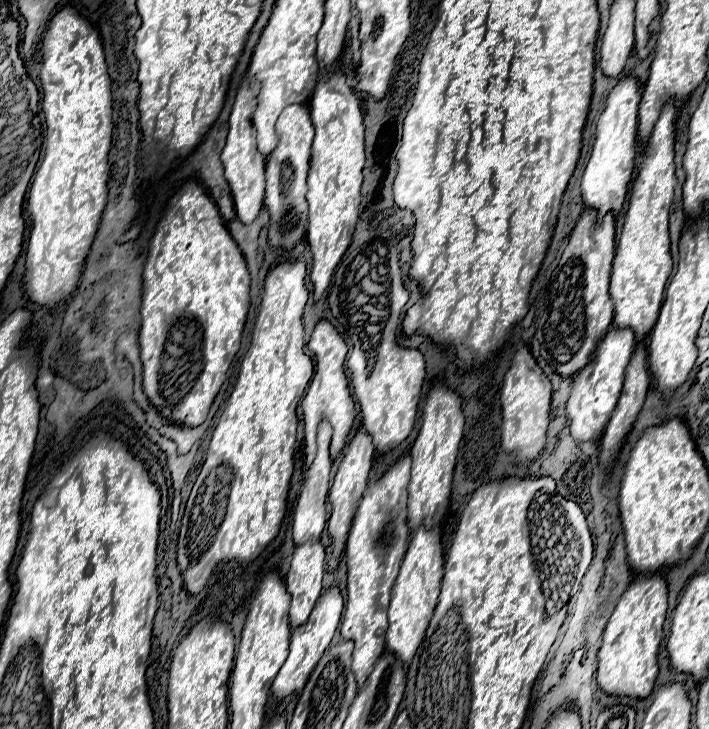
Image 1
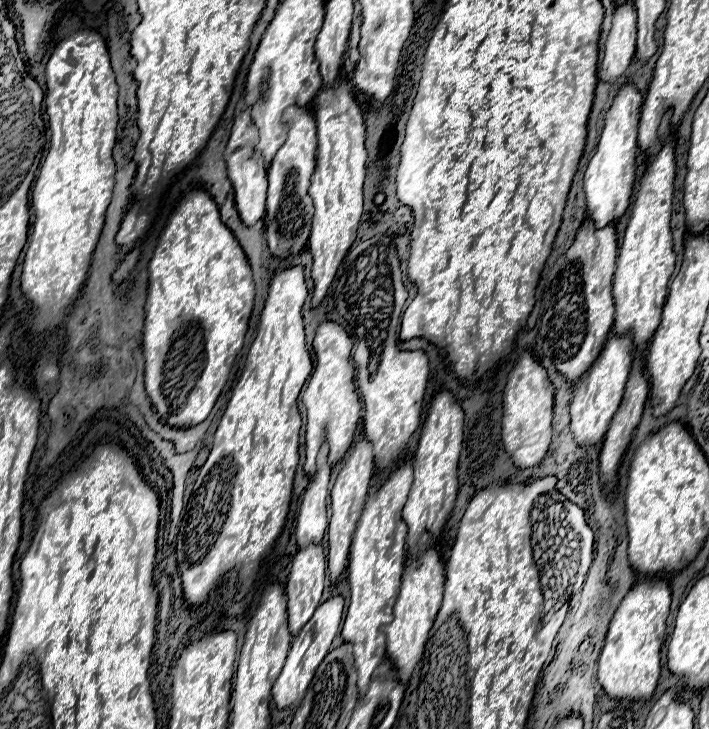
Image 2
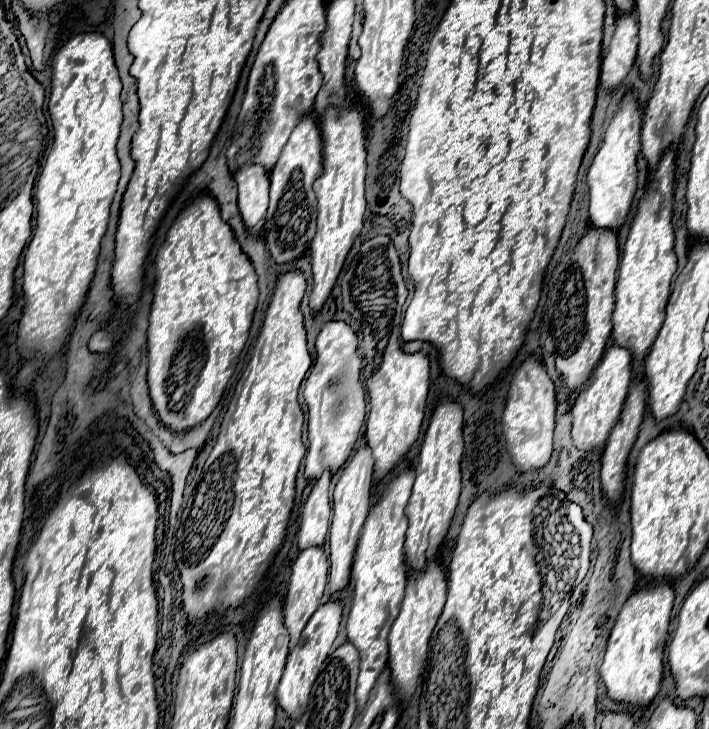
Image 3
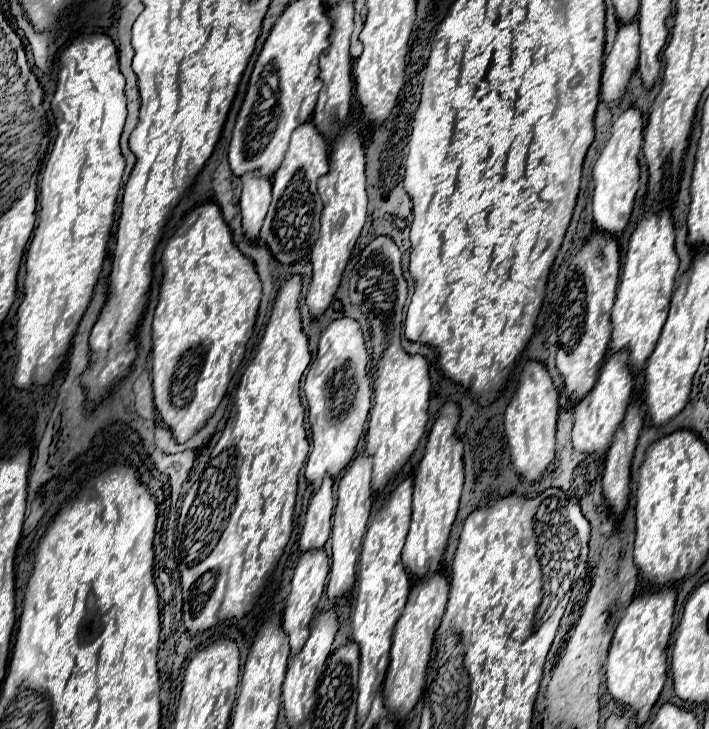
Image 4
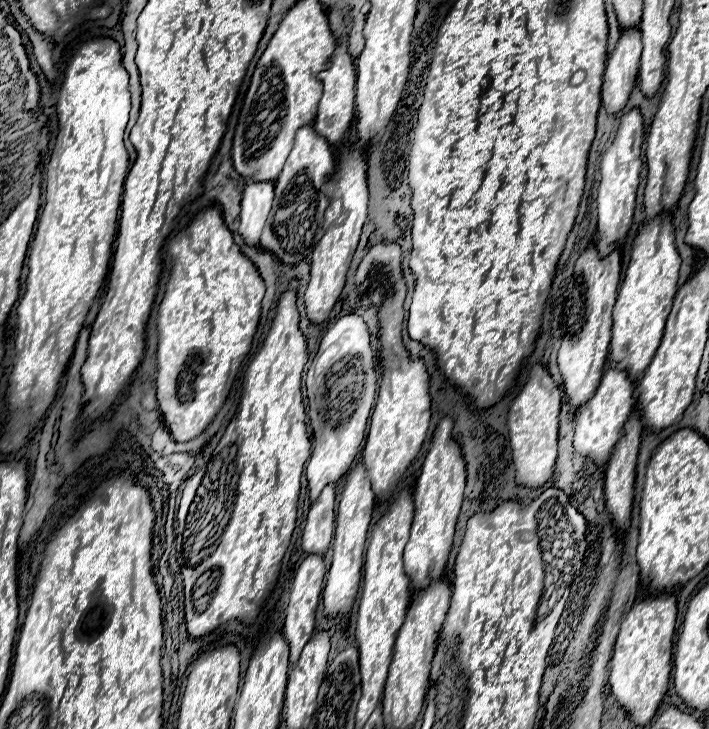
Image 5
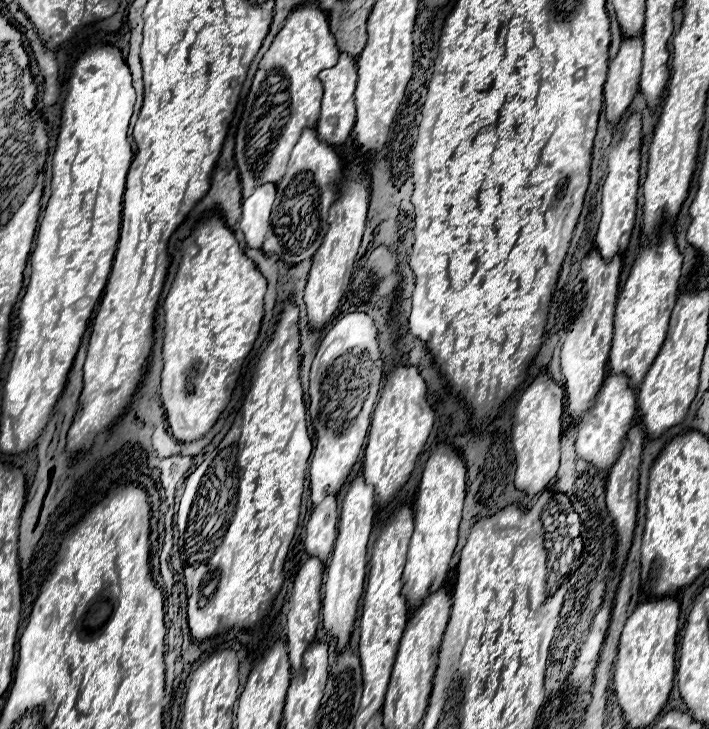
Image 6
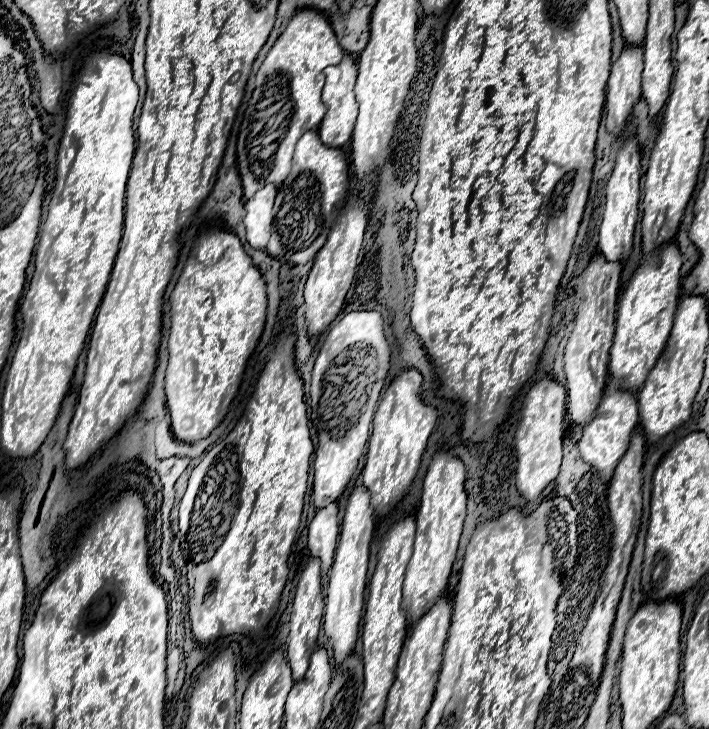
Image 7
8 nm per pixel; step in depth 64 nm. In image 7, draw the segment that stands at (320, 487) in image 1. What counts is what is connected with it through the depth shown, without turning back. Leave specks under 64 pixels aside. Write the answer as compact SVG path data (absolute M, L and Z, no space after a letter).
M330 502L324 508L320 508L308 524L308 550L314 558L320 558L322 562L322 578L328 574L326 570L332 566L338 534L338 508L334 502Z

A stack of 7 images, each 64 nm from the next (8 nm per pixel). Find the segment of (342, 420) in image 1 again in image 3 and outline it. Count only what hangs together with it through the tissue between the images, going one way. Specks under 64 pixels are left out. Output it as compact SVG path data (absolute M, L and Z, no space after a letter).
M326 322L316 338L316 362L308 372L304 388L304 400L308 404L308 454L304 460L304 474L312 480L316 480L320 472L324 472L324 468L336 472L348 460L356 444L360 426L366 416L366 390L360 382L360 368L362 368L362 356L358 356L356 332L344 322Z

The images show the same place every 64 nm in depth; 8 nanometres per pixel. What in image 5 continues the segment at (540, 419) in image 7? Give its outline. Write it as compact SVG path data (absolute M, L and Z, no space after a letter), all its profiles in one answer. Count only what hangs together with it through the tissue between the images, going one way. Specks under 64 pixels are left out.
M534 364L528 372L526 384L514 398L508 410L508 434L512 448L512 462L516 466L516 482L520 486L540 488L554 472L556 464L556 442L558 442L558 414L560 414L562 394L552 382L550 374L542 364Z

